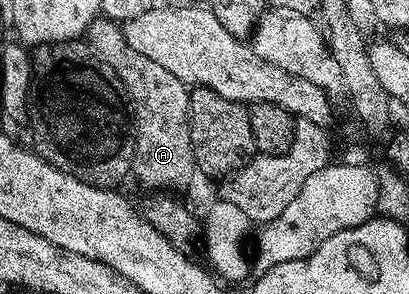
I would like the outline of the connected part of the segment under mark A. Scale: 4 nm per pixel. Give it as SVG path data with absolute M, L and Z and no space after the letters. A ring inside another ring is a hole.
M98 17L93 24L87 26L85 41L102 62L107 62L113 72L122 80L123 87L129 95L130 105L133 107L135 120L135 161L133 163L134 177L139 177L143 186L148 186L151 192L179 192L197 178L195 165L195 145L191 139L191 125L189 124L189 87L187 83L177 80L173 72L161 68L149 56L141 56L141 52L131 47L129 40L125 40L123 27L111 18Z

